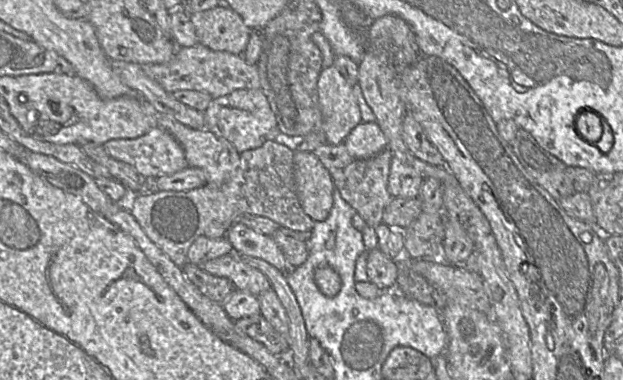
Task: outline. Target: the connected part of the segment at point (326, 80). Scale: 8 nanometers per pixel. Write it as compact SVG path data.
M332 65L322 69L317 88L327 143L342 144L351 130L362 122L353 86Z

